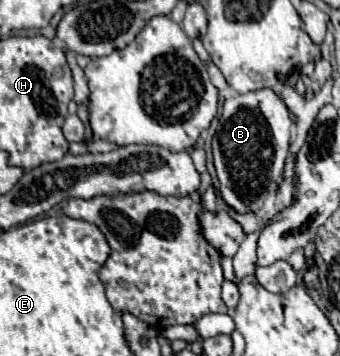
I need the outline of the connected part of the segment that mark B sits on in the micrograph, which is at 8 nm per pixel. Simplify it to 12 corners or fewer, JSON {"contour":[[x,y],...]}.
{"contour":[[272,89],[224,101],[218,187],[260,213],[282,181],[292,125]]}

